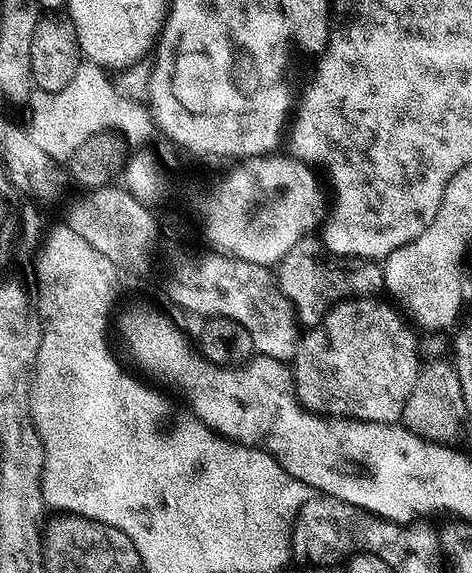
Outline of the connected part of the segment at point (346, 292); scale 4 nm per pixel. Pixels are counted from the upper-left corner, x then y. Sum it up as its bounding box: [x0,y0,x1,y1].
[276,237,383,324]

